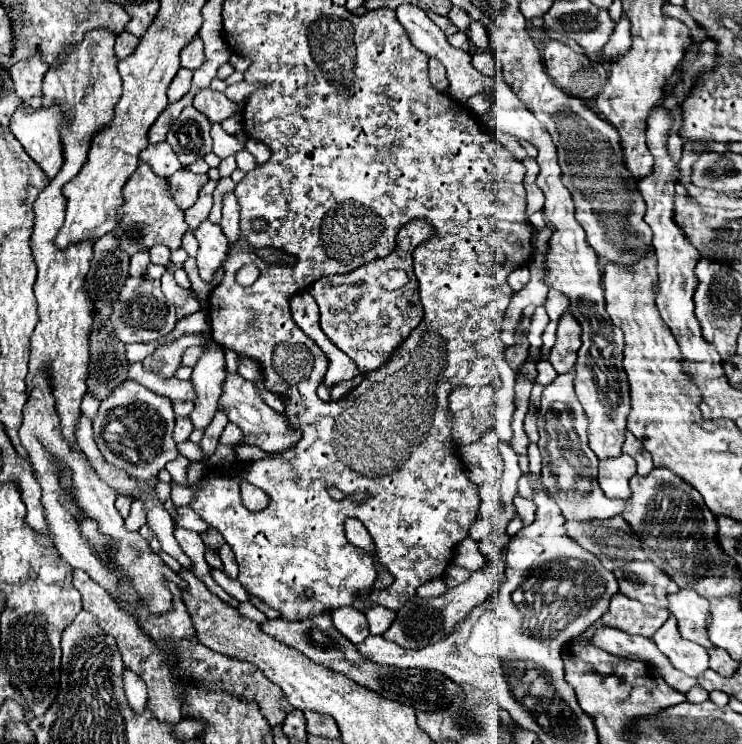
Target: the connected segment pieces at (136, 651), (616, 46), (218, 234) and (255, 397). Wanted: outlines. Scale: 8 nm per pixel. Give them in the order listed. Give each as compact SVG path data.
M74 569L72 574L72 584L81 592L83 596L83 610L91 612L97 616L99 626L109 632L119 646L119 652L123 656L123 662L129 670L137 672L137 676L141 676L147 684L149 690L149 700L147 700L147 708L163 722L171 722L177 724L181 722L181 696L177 696L177 684L197 684L203 688L209 688L212 691L225 691L235 696L241 696L241 700L255 700L255 704L259 706L259 712L265 716L265 720L269 722L269 726L281 726L285 722L285 716L289 716L289 712L293 712L295 708L289 704L285 704L285 692L273 684L261 670L253 668L253 664L243 662L243 660L235 660L229 656L223 656L219 652L213 652L205 646L201 646L199 642L187 642L187 640L167 640L173 652L173 658L169 656L169 648L167 642L153 642L153 638L149 638L143 628L137 624L135 616L127 614L125 610L121 610L117 604L113 604L115 600L109 596L109 592L105 592L97 582L93 580L81 569Z
M621 12L621 20L617 22L617 28L611 40L603 48L601 62L617 60L617 52L625 52L625 48L629 48L629 20L625 20L625 12Z
M205 220L195 232L195 238L199 242L197 250L197 264L199 264L199 274L205 282L211 282L213 272L223 264L227 256L227 240L217 224L211 224Z
M227 372L225 384L223 384L223 394L219 398L219 406L227 414L229 422L237 424L245 432L243 444L257 446L257 448L261 448L265 452L281 452L281 450L291 448L301 438L301 432L299 430L291 430L289 422L287 422L287 418L283 414L275 412L273 408L269 408L259 398L259 394L255 392L255 384L247 381L238 373L231 374L231 372Z

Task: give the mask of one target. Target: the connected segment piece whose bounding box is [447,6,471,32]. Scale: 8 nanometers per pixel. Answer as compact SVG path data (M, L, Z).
M453 6L451 10L449 10L447 18L449 18L461 32L465 32L465 30L469 28L469 24L471 24L471 20L467 20L467 14L465 14L461 8L457 8L457 6Z

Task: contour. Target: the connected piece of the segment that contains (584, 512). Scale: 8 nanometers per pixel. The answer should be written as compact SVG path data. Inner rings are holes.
M573 372L559 374L543 392L541 398L541 410L539 410L539 450L543 456L543 472L541 480L547 486L551 498L561 508L561 514L565 520L603 520L617 516L625 510L625 500L609 500L603 496L599 488L595 488L597 480L593 474L597 474L597 456L591 452L587 444L587 418L585 412L575 396L573 390ZM555 450L565 450L563 458L557 464ZM593 486L593 488L591 488Z

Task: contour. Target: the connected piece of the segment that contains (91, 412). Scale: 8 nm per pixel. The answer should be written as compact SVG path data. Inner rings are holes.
M85 394L83 396L83 402L81 402L81 410L83 410L83 414L85 416L89 416L89 418L95 418L95 414L97 414L97 406L99 406L99 400L93 396L93 394Z

